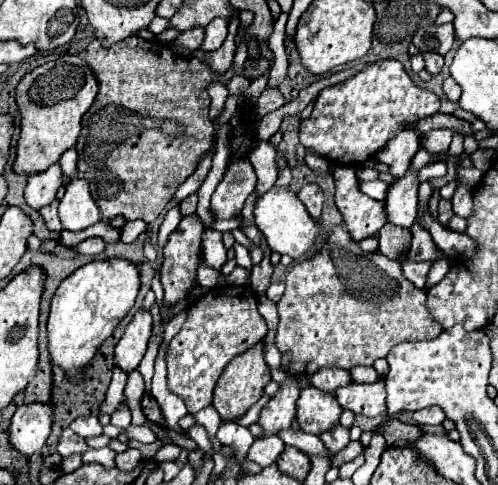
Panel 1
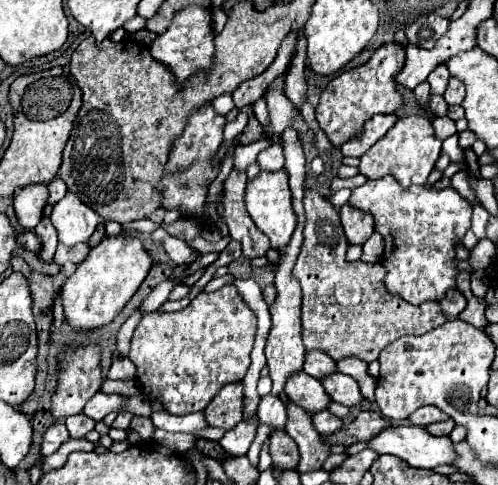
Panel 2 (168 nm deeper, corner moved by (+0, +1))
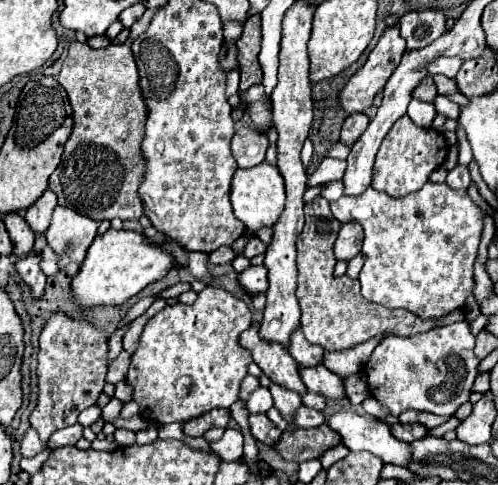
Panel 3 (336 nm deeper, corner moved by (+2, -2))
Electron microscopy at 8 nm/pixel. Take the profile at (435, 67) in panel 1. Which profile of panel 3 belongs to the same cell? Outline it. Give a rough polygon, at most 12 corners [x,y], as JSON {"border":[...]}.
{"border":[[442,74],[434,76],[440,96],[464,106],[468,98],[458,92],[456,82]]}

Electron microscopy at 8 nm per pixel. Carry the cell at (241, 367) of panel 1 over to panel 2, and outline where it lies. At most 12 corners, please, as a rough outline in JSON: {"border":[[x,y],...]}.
{"border":[[242,383],[226,385],[204,409],[210,427],[242,421]]}

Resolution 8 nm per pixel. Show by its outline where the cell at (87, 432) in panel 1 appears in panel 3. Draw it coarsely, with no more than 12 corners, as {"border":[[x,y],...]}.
{"border":[[82,424],[56,430],[50,448],[74,446],[82,438]]}

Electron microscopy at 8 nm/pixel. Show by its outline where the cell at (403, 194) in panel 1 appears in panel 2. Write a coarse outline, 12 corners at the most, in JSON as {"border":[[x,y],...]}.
{"border":[[400,117],[364,153],[369,180],[424,185],[442,141],[426,117]]}

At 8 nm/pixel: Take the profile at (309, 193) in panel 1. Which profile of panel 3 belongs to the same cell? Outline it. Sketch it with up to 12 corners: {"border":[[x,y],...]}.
{"border":[[324,196],[298,236],[300,330],[326,352],[462,322],[374,304],[334,276],[340,224]]}

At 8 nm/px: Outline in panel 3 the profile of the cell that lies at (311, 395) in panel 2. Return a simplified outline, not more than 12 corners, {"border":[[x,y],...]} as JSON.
{"border":[[258,324],[240,336],[254,362],[274,384],[308,392],[298,364],[282,344],[258,336]]}

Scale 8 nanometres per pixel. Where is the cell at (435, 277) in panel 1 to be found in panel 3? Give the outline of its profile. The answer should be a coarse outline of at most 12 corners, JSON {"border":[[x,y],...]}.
{"border":[[460,124],[456,134],[459,144],[458,165],[467,167],[473,153]]}

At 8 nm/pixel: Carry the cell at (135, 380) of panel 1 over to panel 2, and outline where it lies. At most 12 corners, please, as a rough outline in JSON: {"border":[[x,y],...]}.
{"border":[[134,417],[130,429],[148,441],[154,425],[148,417]]}

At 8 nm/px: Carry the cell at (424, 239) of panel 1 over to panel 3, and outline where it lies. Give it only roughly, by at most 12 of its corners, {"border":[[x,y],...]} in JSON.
{"border":[[456,166],[448,172],[450,188],[466,190],[470,184],[468,168]]}

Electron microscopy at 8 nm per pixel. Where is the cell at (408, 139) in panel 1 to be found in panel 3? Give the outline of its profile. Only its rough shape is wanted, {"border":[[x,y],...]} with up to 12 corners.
{"border":[[466,190],[330,202],[364,228],[366,300],[464,306],[482,234]]}

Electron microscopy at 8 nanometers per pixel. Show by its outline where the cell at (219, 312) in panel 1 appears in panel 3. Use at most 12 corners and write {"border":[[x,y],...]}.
{"border":[[206,286],[152,316],[128,372],[140,416],[230,408],[246,302]]}

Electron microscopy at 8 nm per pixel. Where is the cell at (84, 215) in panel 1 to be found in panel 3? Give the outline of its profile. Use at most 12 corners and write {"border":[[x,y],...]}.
{"border":[[56,206],[46,230],[60,268],[82,264],[98,222]]}

